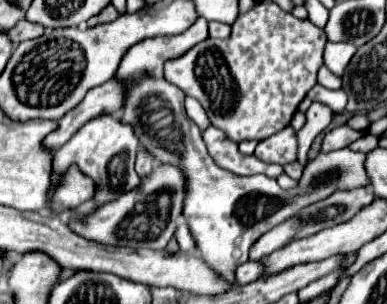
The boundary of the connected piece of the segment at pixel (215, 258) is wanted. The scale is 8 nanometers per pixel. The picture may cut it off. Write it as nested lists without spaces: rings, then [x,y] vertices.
[[[198,18],[188,30],[168,38],[146,38],[134,44],[122,58],[116,72],[118,80],[132,80],[128,96],[124,96],[122,122],[130,124],[140,140],[142,148],[152,152],[154,160],[160,164],[176,164],[188,180],[188,196],[184,196],[184,212],[192,238],[196,240],[196,256],[204,260],[210,268],[216,268],[228,284],[236,284],[236,268],[248,260],[250,246],[270,228],[284,222],[286,218],[296,216],[304,206],[324,200],[338,188],[358,188],[368,184],[364,172],[362,152],[352,152],[350,148],[334,150],[328,154],[318,154],[308,162],[300,178],[300,186],[292,190],[282,190],[276,180],[268,176],[236,176],[224,172],[214,164],[206,152],[200,128],[188,118],[184,108],[186,94],[180,92],[174,84],[164,80],[164,64],[182,56],[188,48],[208,38],[208,22]]]

